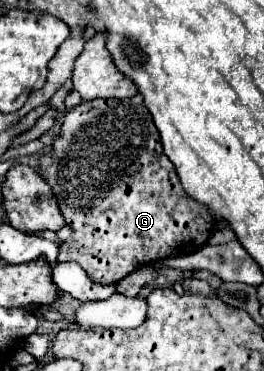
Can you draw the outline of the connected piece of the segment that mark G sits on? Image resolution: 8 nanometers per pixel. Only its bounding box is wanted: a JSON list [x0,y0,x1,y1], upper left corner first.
[41,93,215,285]

